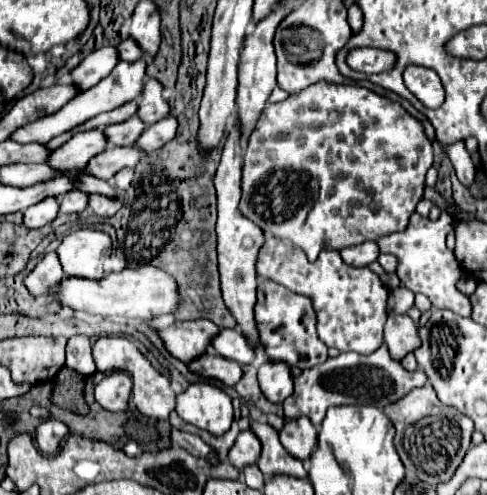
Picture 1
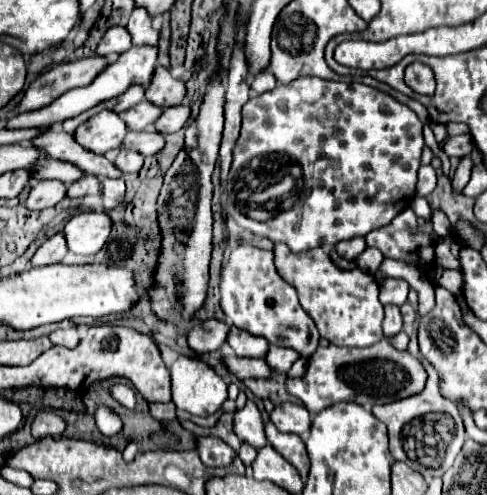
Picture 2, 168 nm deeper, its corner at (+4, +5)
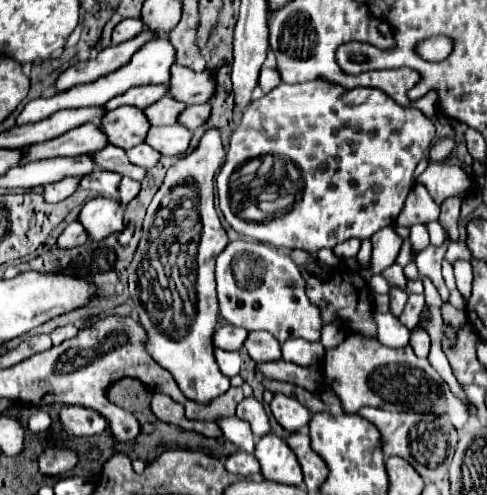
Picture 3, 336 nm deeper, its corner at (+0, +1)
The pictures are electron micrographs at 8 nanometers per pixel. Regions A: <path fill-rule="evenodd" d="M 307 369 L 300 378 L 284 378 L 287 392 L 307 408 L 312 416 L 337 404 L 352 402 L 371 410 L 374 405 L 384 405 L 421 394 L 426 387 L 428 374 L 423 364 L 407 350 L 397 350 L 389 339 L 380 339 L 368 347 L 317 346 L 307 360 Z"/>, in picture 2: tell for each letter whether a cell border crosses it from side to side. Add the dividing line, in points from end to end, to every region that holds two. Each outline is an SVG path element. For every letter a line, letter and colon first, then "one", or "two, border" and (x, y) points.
A: one

